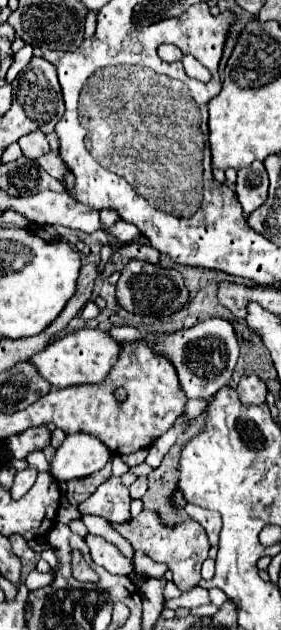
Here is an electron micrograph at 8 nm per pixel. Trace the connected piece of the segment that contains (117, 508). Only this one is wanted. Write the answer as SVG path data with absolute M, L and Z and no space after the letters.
M111 476L78 509L82 514L96 515L113 524L121 524L131 518L129 504L129 488L121 484L121 478Z

